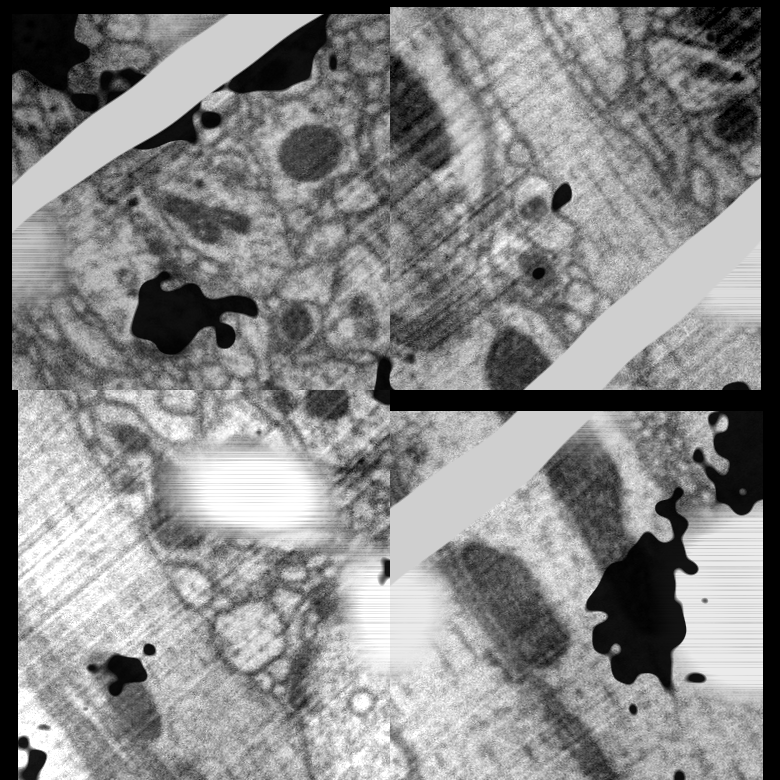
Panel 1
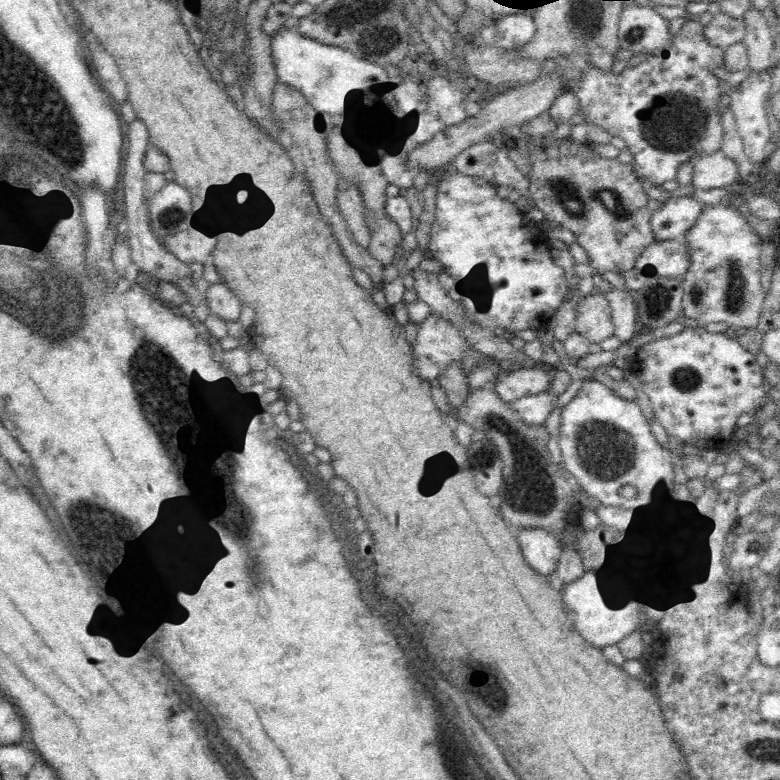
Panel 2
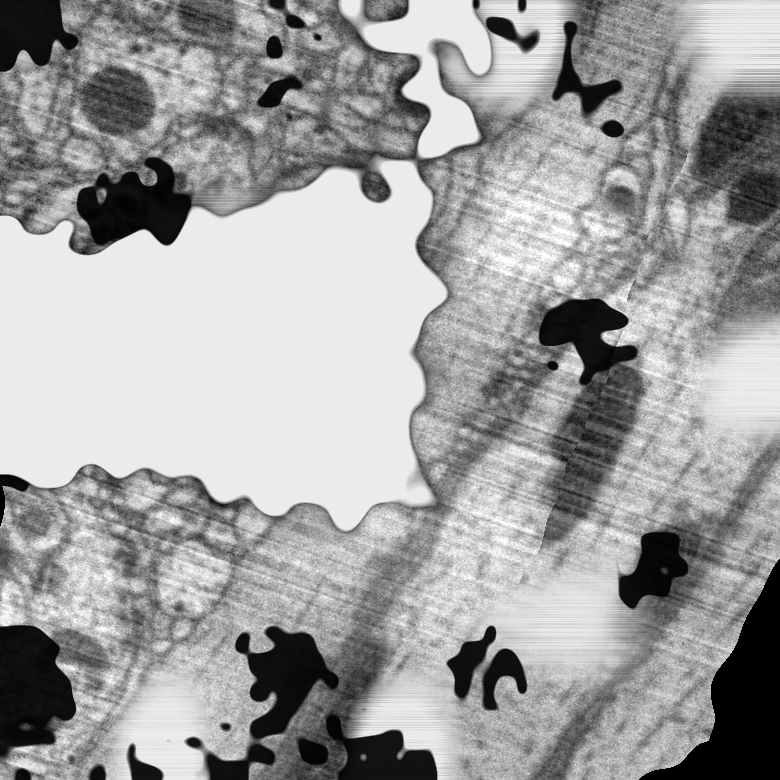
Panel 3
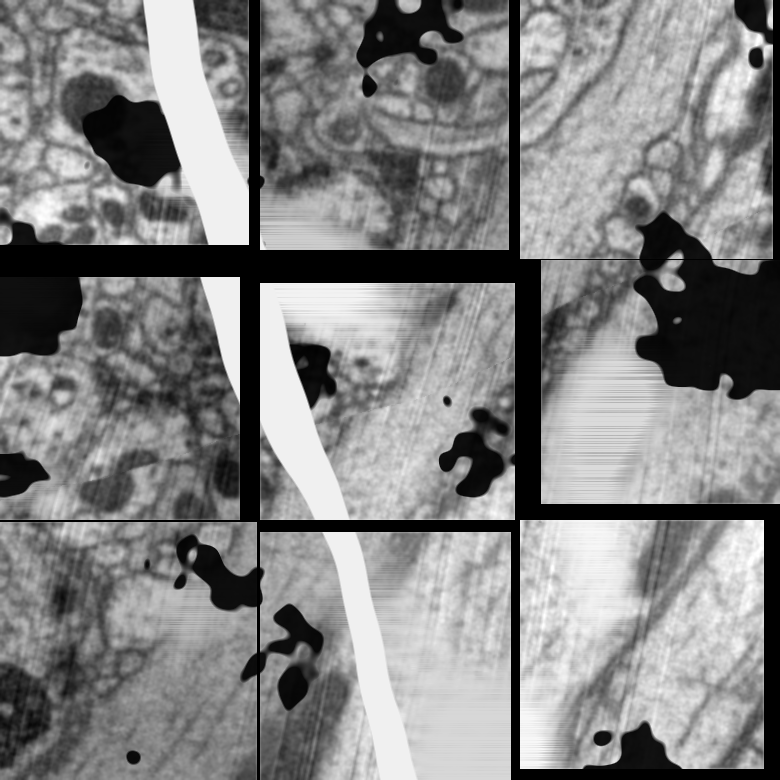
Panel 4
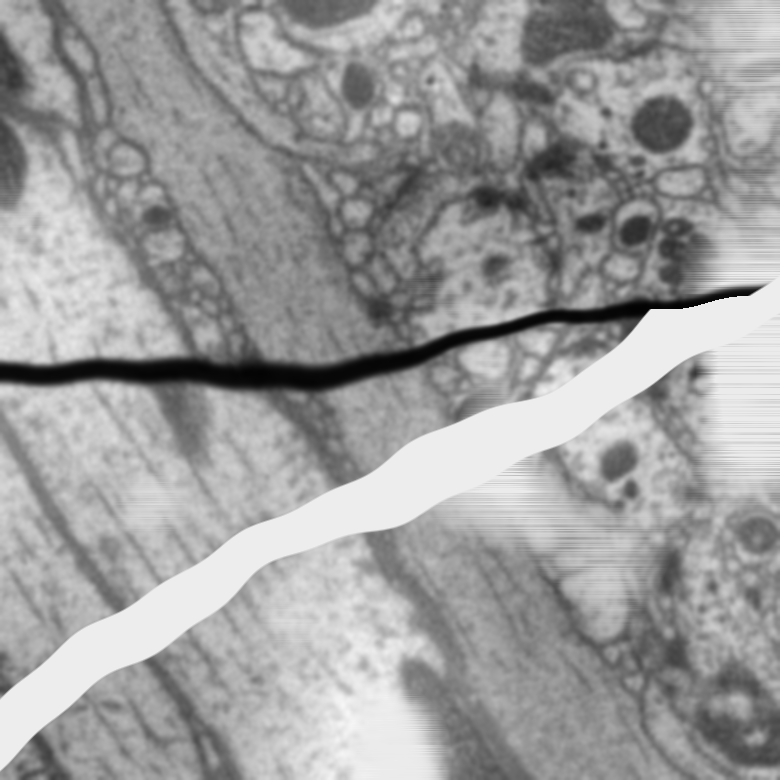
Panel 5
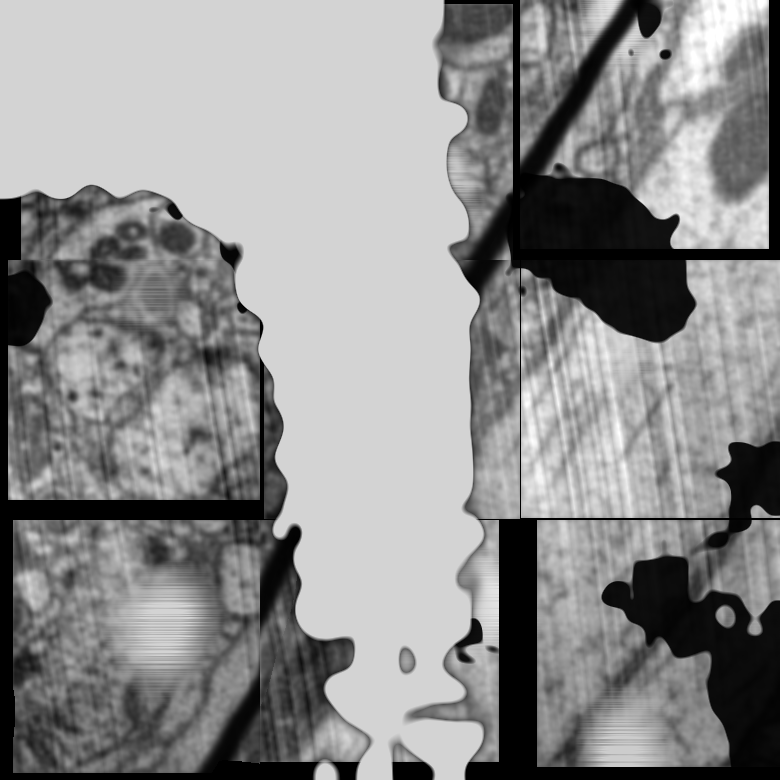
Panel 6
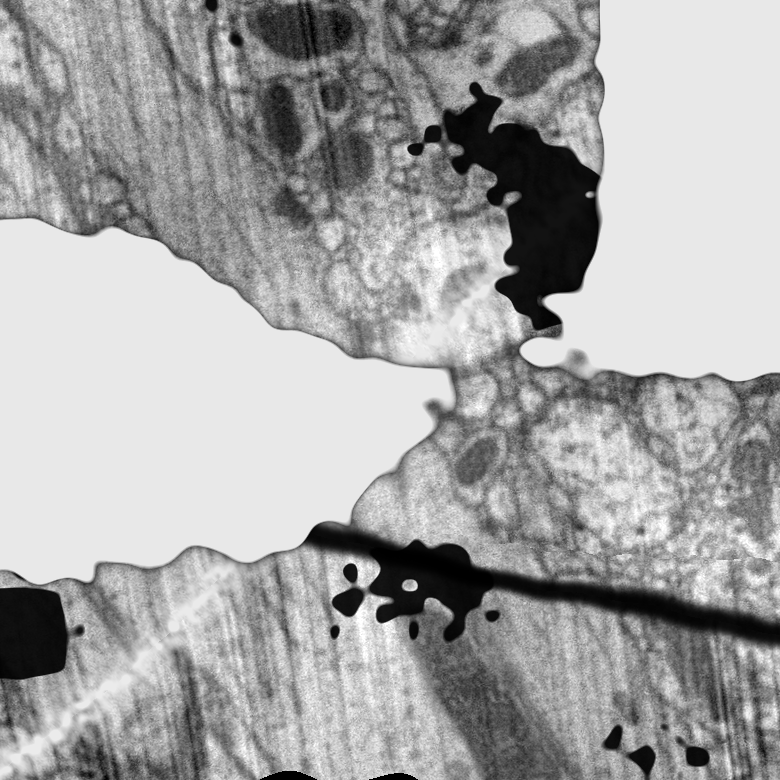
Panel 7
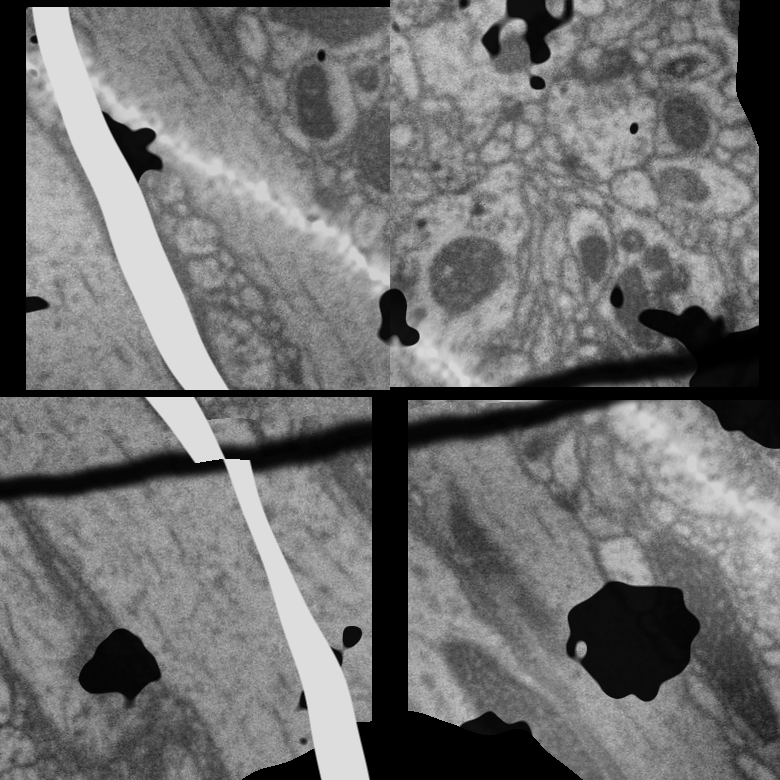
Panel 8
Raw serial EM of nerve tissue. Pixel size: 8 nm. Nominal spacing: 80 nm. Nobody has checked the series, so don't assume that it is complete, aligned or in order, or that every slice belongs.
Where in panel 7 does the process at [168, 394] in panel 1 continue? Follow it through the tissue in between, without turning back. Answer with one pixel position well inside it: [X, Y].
[474, 397]

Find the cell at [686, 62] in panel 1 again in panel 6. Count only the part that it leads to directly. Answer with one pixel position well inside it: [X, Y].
[531, 37]

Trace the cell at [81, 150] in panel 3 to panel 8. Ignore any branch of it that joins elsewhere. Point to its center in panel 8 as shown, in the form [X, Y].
[636, 190]

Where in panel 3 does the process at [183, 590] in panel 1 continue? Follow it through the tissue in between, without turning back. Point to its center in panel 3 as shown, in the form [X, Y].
[253, 518]

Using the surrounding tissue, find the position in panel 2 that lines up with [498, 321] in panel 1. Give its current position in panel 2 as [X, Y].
[141, 331]

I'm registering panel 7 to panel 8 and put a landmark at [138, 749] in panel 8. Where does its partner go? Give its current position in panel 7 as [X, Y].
[154, 722]

